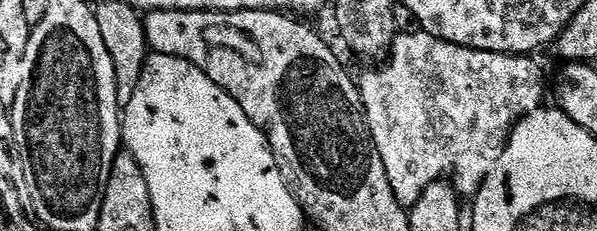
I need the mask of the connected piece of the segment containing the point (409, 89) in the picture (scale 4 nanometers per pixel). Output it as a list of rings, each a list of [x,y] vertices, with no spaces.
[[[421,32],[418,35],[402,35],[397,33],[392,41],[392,49],[383,64],[377,70],[368,70],[361,78],[358,78],[360,88],[360,99],[364,105],[364,111],[368,117],[368,127],[372,133],[374,144],[378,148],[378,156],[382,156],[382,164],[386,168],[386,176],[390,180],[390,188],[394,188],[394,196],[398,204],[405,208],[411,208],[418,204],[422,192],[430,188],[430,184],[447,179],[456,188],[457,194],[461,196],[474,196],[482,188],[486,176],[494,168],[494,164],[502,156],[504,146],[508,143],[508,137],[512,134],[514,127],[519,124],[530,112],[541,109],[544,98],[544,74],[540,71],[537,59],[532,56],[521,56],[519,54],[499,54],[498,52],[482,52],[474,48],[466,48],[458,44],[450,44],[446,40],[436,38],[432,34]]]

